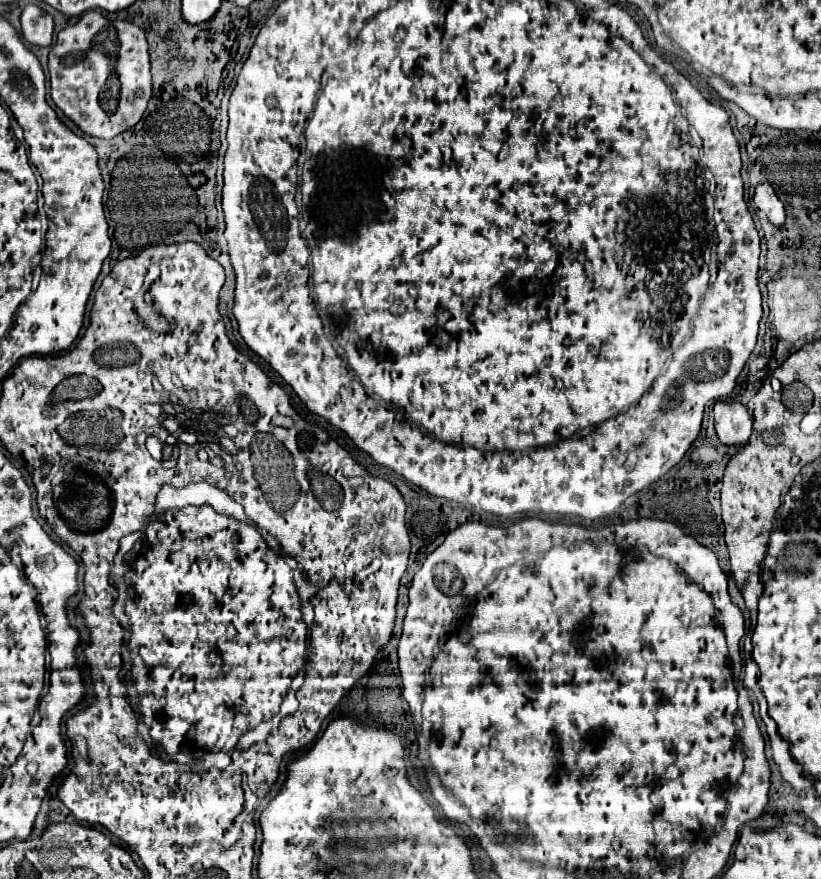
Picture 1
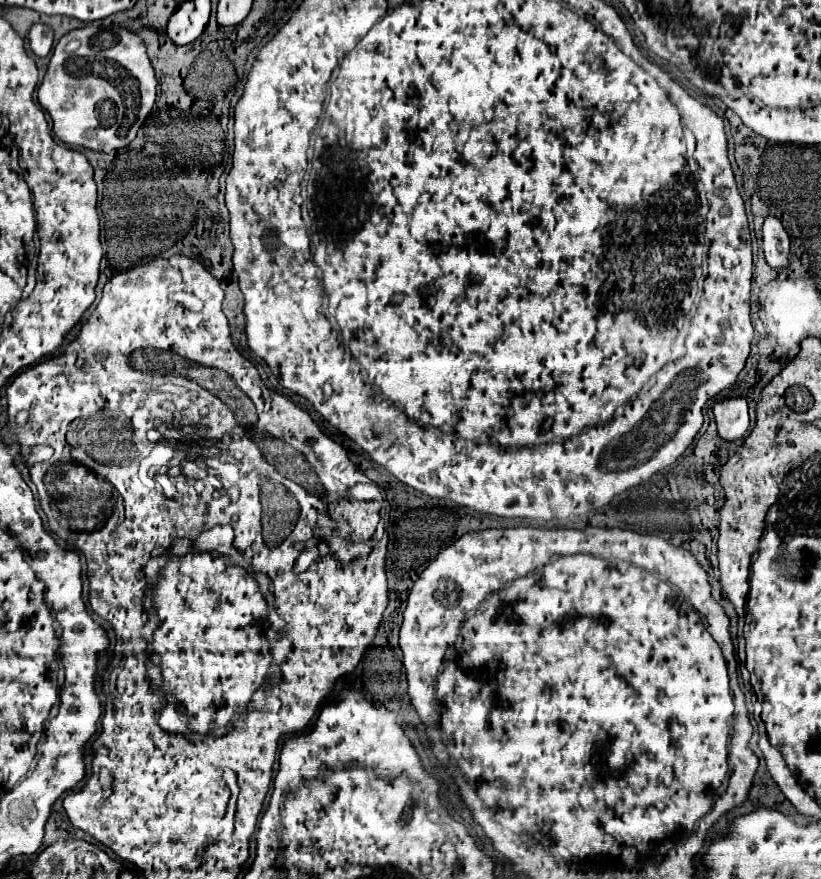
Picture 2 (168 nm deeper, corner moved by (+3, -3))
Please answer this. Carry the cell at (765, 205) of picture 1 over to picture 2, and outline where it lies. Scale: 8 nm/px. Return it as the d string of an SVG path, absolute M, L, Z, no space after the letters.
M767 216L763 222L763 252L765 260L773 268L789 266L789 234L775 216Z

